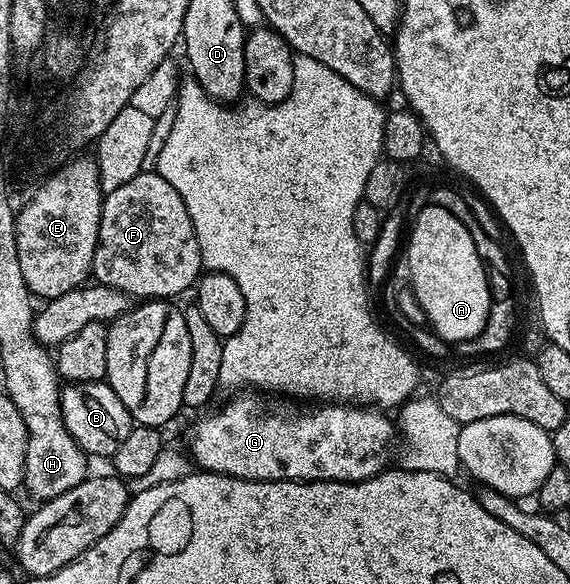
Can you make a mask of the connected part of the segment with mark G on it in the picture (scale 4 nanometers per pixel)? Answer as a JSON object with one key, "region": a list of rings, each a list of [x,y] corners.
{"region":[[[256,393],[232,397],[235,399],[221,410],[196,424],[189,454],[202,471],[252,482],[362,482],[390,465],[389,449],[393,442],[395,446],[395,426],[389,423],[385,415],[388,413],[356,404],[317,404],[314,410],[300,410],[297,406],[272,406],[253,394]]]}

